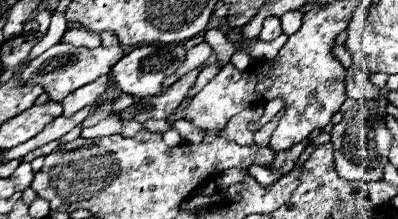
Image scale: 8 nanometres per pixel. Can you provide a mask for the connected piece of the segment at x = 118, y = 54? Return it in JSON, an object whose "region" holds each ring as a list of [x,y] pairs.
{"region":[[[56,43],[42,55],[38,55],[22,73],[20,79],[22,83],[40,83],[44,85],[44,91],[50,95],[52,101],[62,101],[66,95],[70,95],[74,89],[96,81],[100,75],[106,75],[110,67],[120,61],[126,55],[126,49],[116,43],[110,47],[96,47],[96,49],[86,49],[86,47],[72,47],[68,43]]]}

